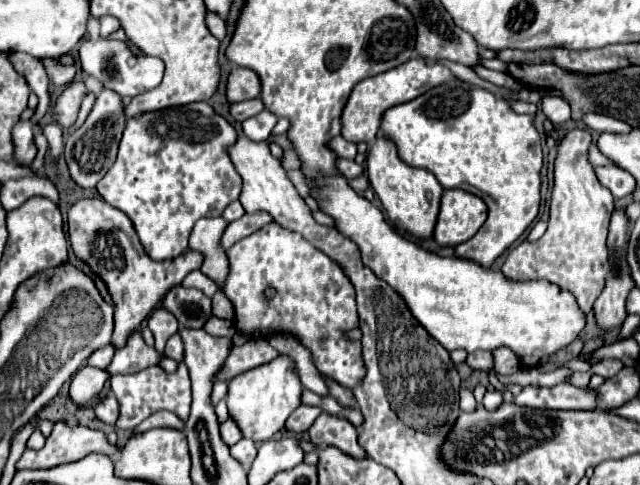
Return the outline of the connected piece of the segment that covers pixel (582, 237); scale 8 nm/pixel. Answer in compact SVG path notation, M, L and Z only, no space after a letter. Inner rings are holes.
M575 128L565 134L565 138L559 144L557 158L555 158L555 186L553 186L553 194L551 194L551 206L549 206L549 228L543 234L543 238L539 238L537 242L521 242L515 250L511 250L501 268L503 274L511 280L523 282L523 280L543 278L543 280L555 282L557 286L565 286L567 290L571 290L575 294L579 308L583 312L591 312L593 302L601 294L605 276L609 272L609 266L607 266L609 254L607 254L605 242L607 242L607 228L609 228L611 214L615 209L613 195L605 186L599 184L597 174L587 160L591 142L593 142L591 132L583 130L583 128Z

